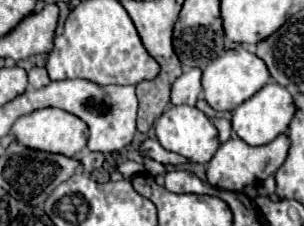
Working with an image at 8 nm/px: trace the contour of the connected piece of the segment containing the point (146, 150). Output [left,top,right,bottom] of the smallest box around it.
[140,139,186,165]

